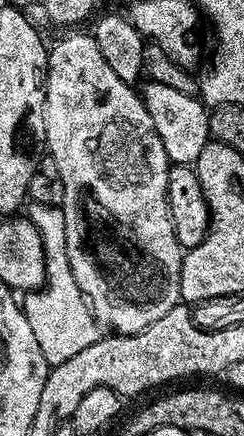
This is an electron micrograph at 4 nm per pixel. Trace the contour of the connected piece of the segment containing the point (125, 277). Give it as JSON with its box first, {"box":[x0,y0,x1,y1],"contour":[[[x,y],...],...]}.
{"box":[40,30,184,336],"contour":[[[74,30],[71,36],[66,36],[63,40],[58,40],[48,52],[48,68],[45,70],[46,83],[46,101],[44,102],[43,120],[40,123],[41,131],[46,136],[46,144],[50,147],[50,156],[54,159],[54,168],[58,171],[58,176],[62,179],[62,188],[70,196],[82,200],[82,204],[86,207],[86,220],[78,221],[71,219],[68,224],[68,232],[71,237],[78,236],[83,232],[84,235],[90,236],[90,249],[87,250],[86,256],[69,257],[70,269],[76,278],[76,286],[81,290],[86,298],[87,304],[90,306],[94,319],[99,325],[105,326],[107,329],[113,330],[115,333],[131,336],[137,332],[142,332],[148,326],[152,326],[152,322],[164,318],[164,314],[168,314],[168,310],[179,307],[182,291],[180,290],[180,274],[182,273],[182,258],[184,249],[178,243],[178,235],[174,229],[174,219],[170,217],[170,169],[172,167],[170,159],[166,156],[164,150],[164,142],[160,142],[160,134],[156,134],[156,126],[152,122],[152,118],[148,114],[146,104],[141,95],[131,85],[124,83],[116,70],[110,69],[108,62],[104,62],[104,58],[100,54],[100,46],[96,46],[93,35],[86,36],[82,30]]]}

